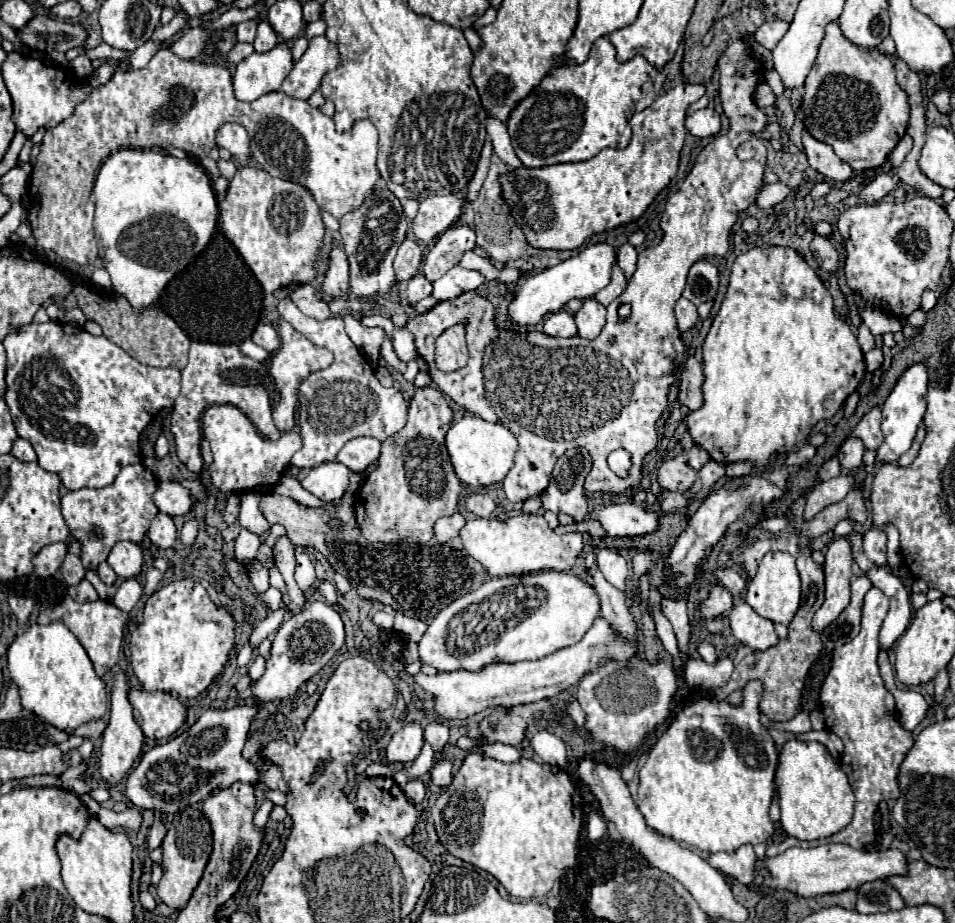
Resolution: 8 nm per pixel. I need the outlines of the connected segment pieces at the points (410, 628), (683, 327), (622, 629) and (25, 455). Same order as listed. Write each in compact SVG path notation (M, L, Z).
M396 612L394 614L394 630L404 636L406 640L412 640L412 642L418 642L422 638L422 634L426 632L426 624L418 618L410 618L402 612Z
M680 298L680 300L676 302L676 320L678 320L678 328L680 328L680 332L690 330L690 328L696 324L696 320L698 320L696 306L694 306L690 300Z
M594 568L592 572L594 578L594 588L600 594L600 602L602 602L602 616L628 640L636 640L638 638L638 626L634 622L634 618L630 616L628 610L628 602L626 602L626 594L622 594L620 590L612 588L612 584L606 582L606 578L602 576L602 572L598 568Z
M16 438L14 446L12 446L12 454L20 460L36 460L36 452L34 452L32 444L24 438Z

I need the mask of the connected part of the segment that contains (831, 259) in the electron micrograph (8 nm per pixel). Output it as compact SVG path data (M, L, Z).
M814 234L814 240L810 242L810 250L814 252L814 258L818 262L818 266L830 274L836 274L838 272L838 266L840 266L840 256L834 248L834 244L824 238L824 236L818 236Z

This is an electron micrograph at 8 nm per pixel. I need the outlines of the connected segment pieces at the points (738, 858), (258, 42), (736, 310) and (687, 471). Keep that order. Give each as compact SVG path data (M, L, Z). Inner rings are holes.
M740 846L734 854L728 854L728 852L716 852L716 854L710 854L706 858L714 868L726 872L726 874L732 874L736 876L742 884L750 884L752 882L752 876L750 876L750 864L746 862L746 846Z
M262 20L258 24L258 34L256 34L256 40L254 40L254 50L256 52L268 52L268 50L272 50L276 46L276 42L278 42L278 34L270 26L270 22Z
M768 246L768 248L752 248L744 254L740 254L734 264L732 264L732 272L730 272L730 284L728 284L728 292L726 292L726 298L712 322L712 328L704 340L704 346L702 346L702 356L704 356L704 374L706 374L706 380L704 380L704 386L702 386L702 392L704 392L704 406L700 410L694 410L688 414L688 430L692 434L692 440L694 444L702 446L712 460L716 462L724 462L724 464L732 464L732 462L740 462L740 460L750 460L754 462L756 468L766 468L772 460L772 456L776 452L782 452L782 454L788 454L792 450L796 450L794 446L800 444L800 442L806 442L808 440L808 434L812 430L812 426L818 422L818 420L824 420L824 418L832 418L838 408L844 404L844 400L858 388L862 376L864 376L864 356L862 356L862 350L856 342L856 336L852 334L852 330L848 328L846 322L838 320L836 314L834 314L834 306L832 306L832 296L830 292L826 290L826 286L822 284L822 280L818 278L818 274L806 264L806 260L802 258L800 252L796 252L794 248L788 248L788 246ZM788 300L794 300L794 302L808 302L808 308L790 308L786 306Z
M672 458L666 460L660 470L658 470L658 482L662 488L672 490L672 492L686 492L688 488L694 486L698 474L694 468L686 464L684 458Z

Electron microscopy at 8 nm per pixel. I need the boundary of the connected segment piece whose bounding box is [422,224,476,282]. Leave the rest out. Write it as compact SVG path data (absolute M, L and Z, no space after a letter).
M454 224L444 234L438 236L436 246L426 254L422 272L430 282L436 282L442 274L446 274L452 266L458 264L464 252L474 250L476 240L474 232L468 224Z

